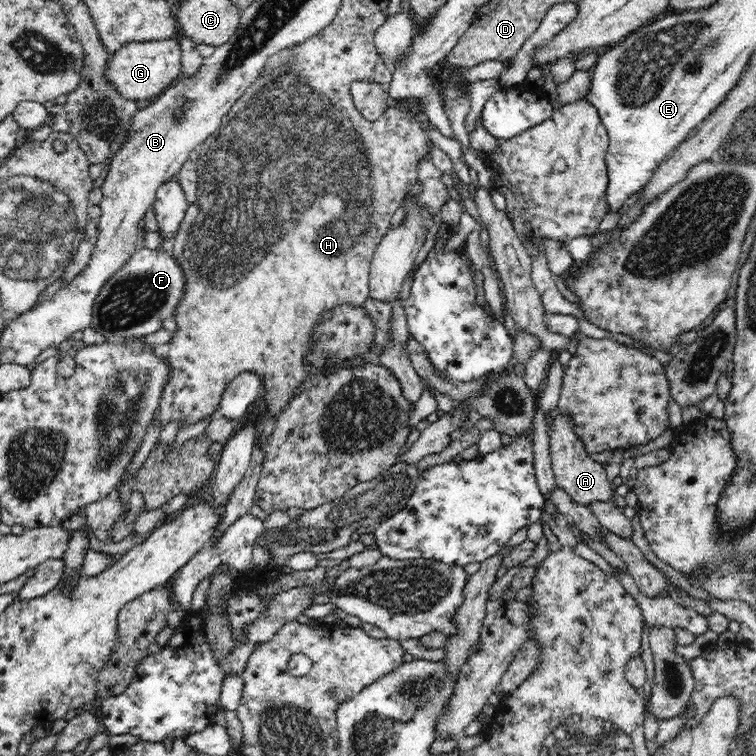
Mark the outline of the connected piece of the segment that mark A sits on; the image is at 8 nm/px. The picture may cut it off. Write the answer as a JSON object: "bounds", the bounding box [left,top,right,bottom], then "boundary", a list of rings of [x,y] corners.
{"bounds":[549,414,615,508],"boundary":[[[562,414],[556,416],[556,422],[550,434],[549,449],[556,484],[572,498],[574,504],[589,508],[594,502],[614,500],[615,487],[612,482],[608,481],[605,465],[599,464],[588,455],[589,452],[584,448],[582,440],[575,434],[567,416],[562,416]]]}

